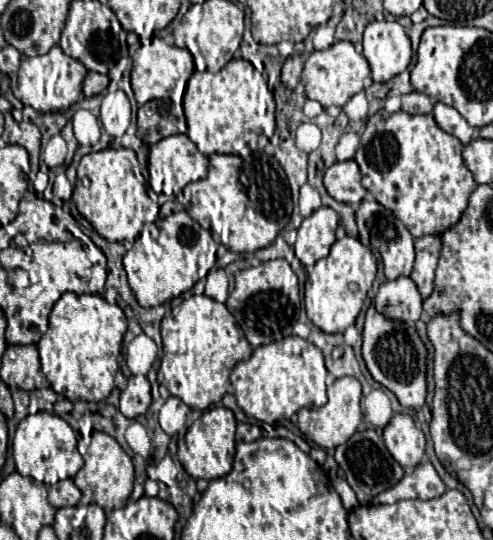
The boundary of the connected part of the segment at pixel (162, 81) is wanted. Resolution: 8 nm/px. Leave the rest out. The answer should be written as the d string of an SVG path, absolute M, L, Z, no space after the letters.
M154 36L148 44L144 44L134 56L132 56L132 90L138 100L138 104L144 104L148 100L170 98L171 110L177 121L178 132L187 133L187 123L185 119L183 102L184 92L186 92L186 82L194 72L194 60L192 54L186 48L176 48L166 44L162 38Z

